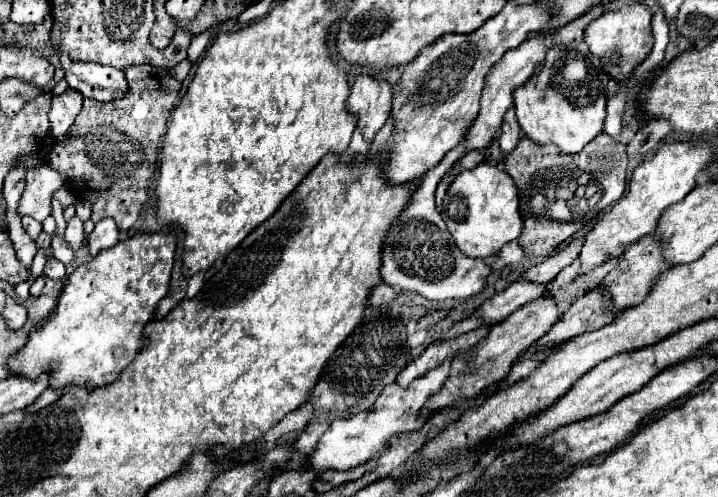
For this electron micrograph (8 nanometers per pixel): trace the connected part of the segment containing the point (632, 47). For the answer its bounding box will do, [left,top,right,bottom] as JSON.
[584,3,654,81]

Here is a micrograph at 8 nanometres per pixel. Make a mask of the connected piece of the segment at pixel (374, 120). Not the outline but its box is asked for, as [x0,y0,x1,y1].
[346,77,392,143]

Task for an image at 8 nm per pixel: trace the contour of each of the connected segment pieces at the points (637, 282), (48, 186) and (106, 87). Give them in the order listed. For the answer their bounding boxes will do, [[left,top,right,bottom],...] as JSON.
[[598,235,672,309],[18,165,64,221],[58,51,128,103]]

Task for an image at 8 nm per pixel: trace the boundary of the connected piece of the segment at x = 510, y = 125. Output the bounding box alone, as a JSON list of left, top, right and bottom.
[498,109,522,153]

